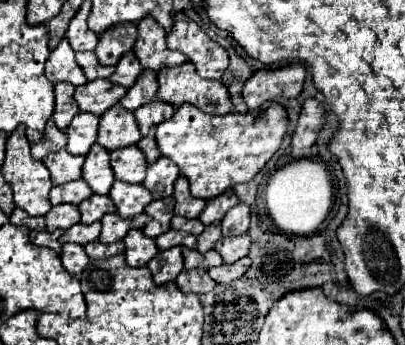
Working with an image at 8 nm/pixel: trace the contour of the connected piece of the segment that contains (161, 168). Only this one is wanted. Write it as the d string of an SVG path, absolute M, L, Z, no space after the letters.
M162 156L156 164L148 166L144 186L152 192L154 198L168 198L174 192L174 182L178 176L180 176L180 168L172 160Z

